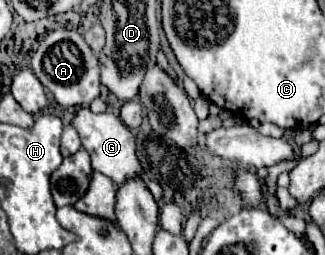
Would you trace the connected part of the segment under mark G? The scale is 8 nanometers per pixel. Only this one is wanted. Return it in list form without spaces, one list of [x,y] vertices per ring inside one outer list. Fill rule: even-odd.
[[[81,108],[77,112],[75,120],[73,120],[73,126],[79,130],[83,148],[91,154],[93,170],[109,176],[115,184],[123,184],[131,178],[141,178],[143,176],[141,162],[135,154],[135,136],[117,116],[113,116],[111,112],[93,114],[89,108]]]

